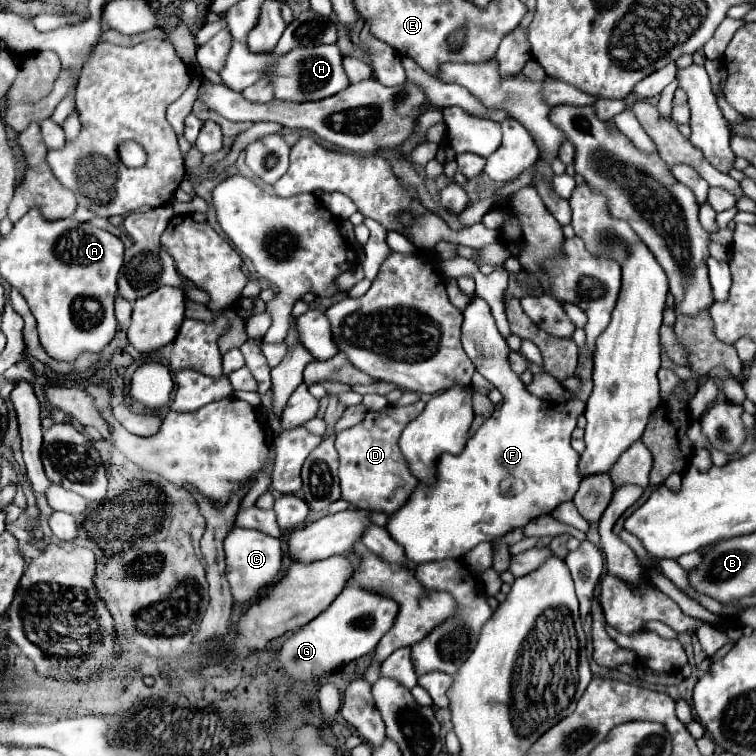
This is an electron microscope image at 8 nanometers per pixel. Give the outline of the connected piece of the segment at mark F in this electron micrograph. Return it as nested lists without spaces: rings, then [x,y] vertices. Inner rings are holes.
[[[473,298],[473,302],[463,312],[465,322],[461,330],[461,342],[475,364],[477,372],[481,372],[501,394],[503,400],[495,406],[495,412],[489,420],[477,430],[475,436],[469,438],[465,450],[457,456],[441,454],[435,462],[435,482],[419,482],[407,502],[389,516],[387,532],[389,536],[403,546],[405,558],[411,564],[423,564],[445,558],[463,558],[471,548],[481,542],[491,542],[513,528],[523,528],[527,522],[541,514],[549,514],[563,502],[572,501],[581,484],[579,474],[580,455],[571,446],[571,435],[577,418],[585,412],[585,402],[569,400],[565,404],[553,404],[541,400],[525,388],[521,378],[509,366],[509,346],[501,332],[495,326],[491,310],[483,298]]]

